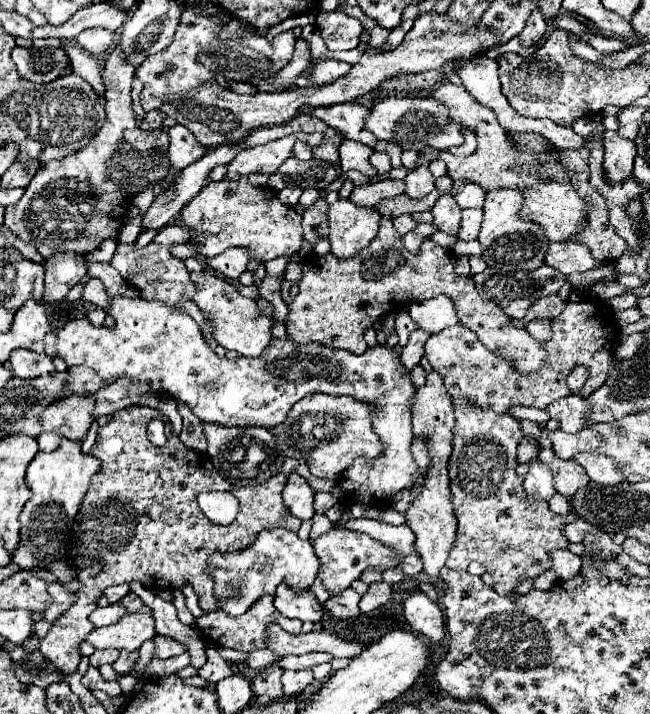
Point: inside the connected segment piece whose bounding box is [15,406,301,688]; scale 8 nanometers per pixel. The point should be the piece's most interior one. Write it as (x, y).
(139, 520)

